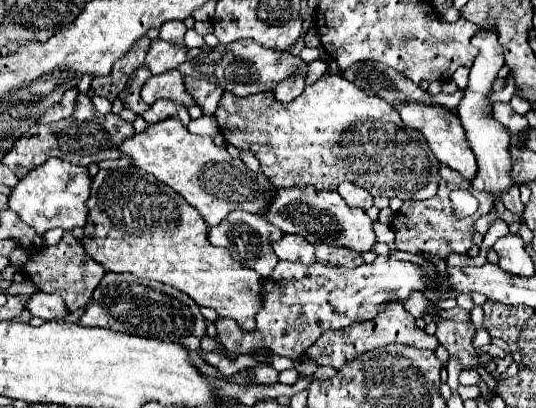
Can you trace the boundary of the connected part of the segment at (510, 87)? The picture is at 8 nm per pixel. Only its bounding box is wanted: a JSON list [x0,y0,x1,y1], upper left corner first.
[493,72,515,102]

